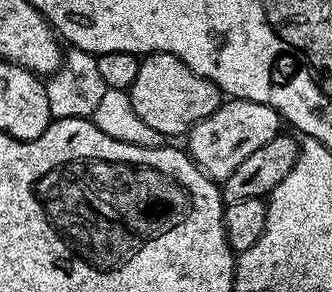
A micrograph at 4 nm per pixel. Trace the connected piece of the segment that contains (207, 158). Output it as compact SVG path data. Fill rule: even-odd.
M229 98L221 102L210 117L202 117L186 133L186 150L196 164L204 170L205 175L211 179L222 181L250 157L250 153L255 153L262 149L262 145L274 138L275 135L281 134L282 120L280 114L270 105L262 105L258 101L246 101L245 99Z

